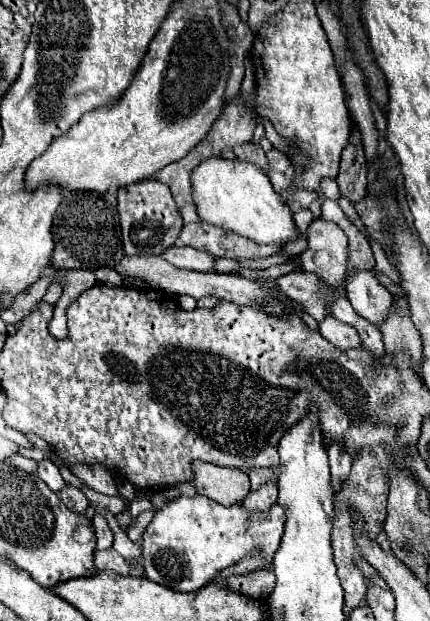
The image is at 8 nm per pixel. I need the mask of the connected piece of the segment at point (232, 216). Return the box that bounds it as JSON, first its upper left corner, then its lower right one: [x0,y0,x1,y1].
[190,156,296,244]

